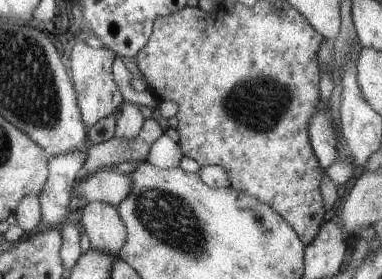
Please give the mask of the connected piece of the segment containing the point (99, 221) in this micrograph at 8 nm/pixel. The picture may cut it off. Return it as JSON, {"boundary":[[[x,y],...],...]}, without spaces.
{"boundary":[[[91,202],[83,207],[82,223],[89,236],[91,248],[119,253],[125,243],[127,230],[118,207],[105,202]]]}

